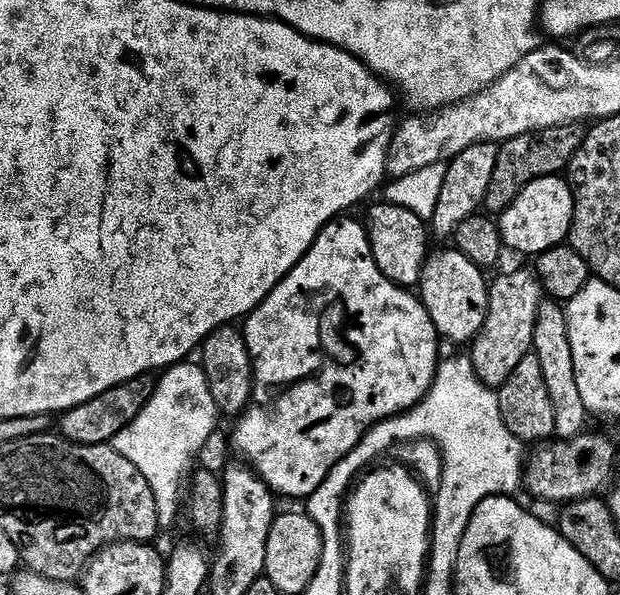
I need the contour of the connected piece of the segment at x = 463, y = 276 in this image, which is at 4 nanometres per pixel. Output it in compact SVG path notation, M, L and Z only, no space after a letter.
M458 250L439 252L436 256L435 253L428 255L427 262L423 265L421 299L444 341L470 345L485 326L489 280L483 276L486 276L484 269L469 262L469 258L465 258L465 254Z

